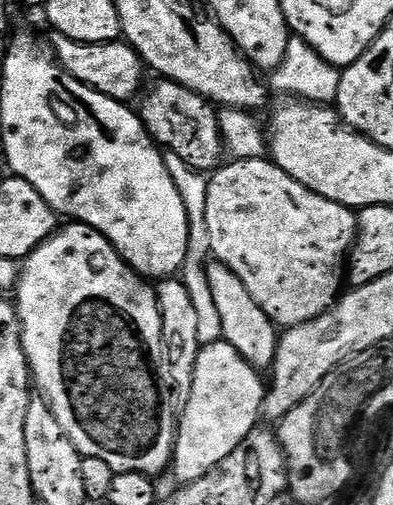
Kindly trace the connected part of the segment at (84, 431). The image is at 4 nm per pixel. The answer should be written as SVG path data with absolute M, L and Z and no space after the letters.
M70 221L55 231L50 238L44 240L21 264L21 275L16 286L16 306L22 326L24 353L26 360L30 362L33 382L36 384L37 390L39 387L43 391L39 392L49 403L56 421L60 421L64 433L68 433L72 445L76 445L79 453L83 457L100 457L100 461L108 461L108 465L112 465L112 469L116 473L135 471L141 475L158 477L158 474L165 467L167 470L174 458L176 408L169 395L165 395L160 389L160 381L158 380L158 366L162 356L162 326L160 325L160 305L158 304L157 290L123 261L117 249L99 231L83 223Z

